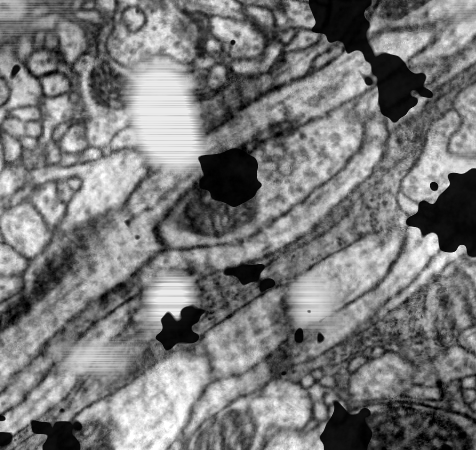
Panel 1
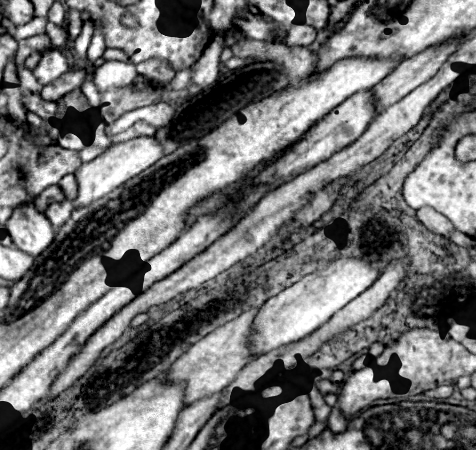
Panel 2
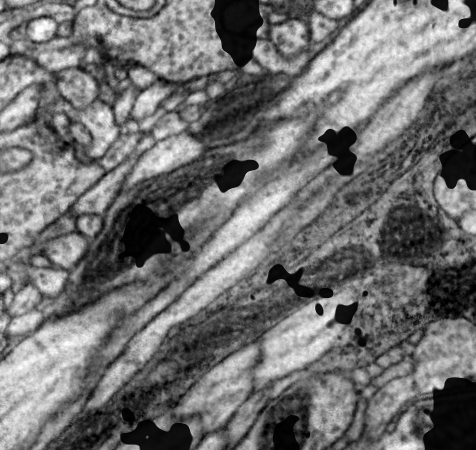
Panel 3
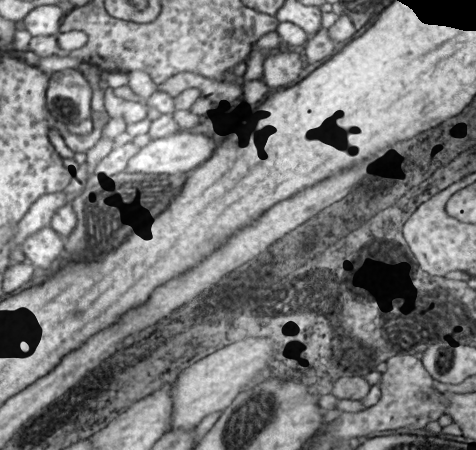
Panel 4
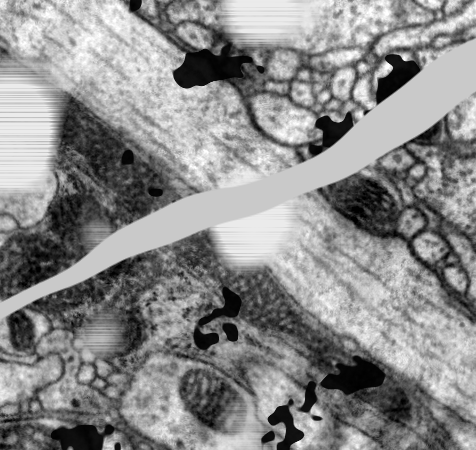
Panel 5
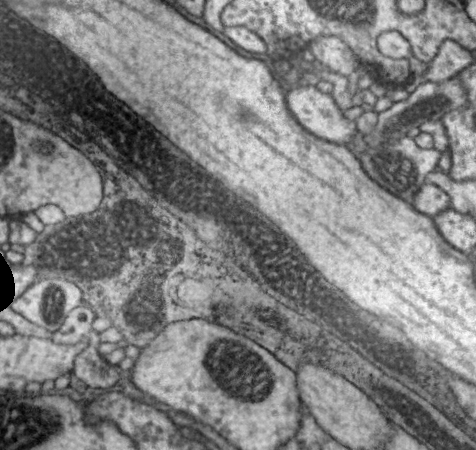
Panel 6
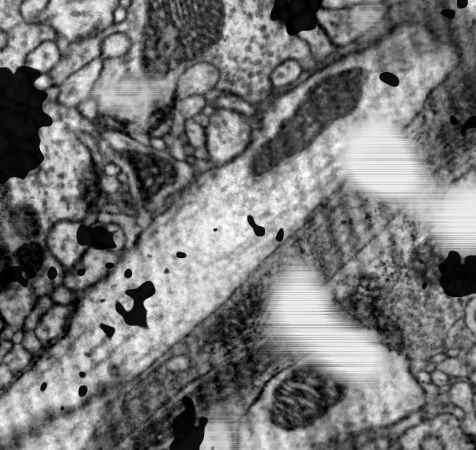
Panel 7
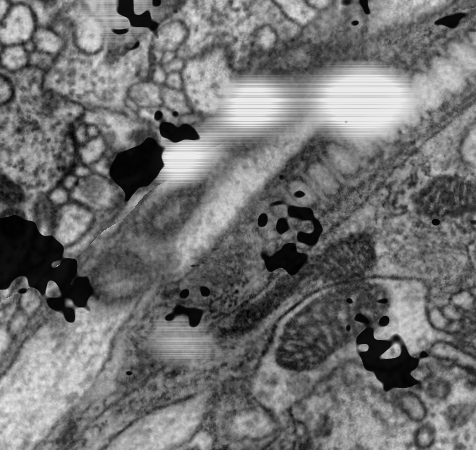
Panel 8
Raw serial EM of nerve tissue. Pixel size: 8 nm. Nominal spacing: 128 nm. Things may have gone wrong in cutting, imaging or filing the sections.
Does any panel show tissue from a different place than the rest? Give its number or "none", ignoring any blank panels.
none

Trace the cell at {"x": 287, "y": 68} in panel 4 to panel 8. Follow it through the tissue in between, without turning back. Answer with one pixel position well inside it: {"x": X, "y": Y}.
{"x": 265, "y": 39}

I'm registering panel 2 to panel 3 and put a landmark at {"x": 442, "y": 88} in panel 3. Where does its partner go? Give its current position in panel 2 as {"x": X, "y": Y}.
{"x": 422, "y": 95}

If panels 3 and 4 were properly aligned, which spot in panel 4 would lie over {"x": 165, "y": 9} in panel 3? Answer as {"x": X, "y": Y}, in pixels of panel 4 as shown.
{"x": 160, "y": 17}

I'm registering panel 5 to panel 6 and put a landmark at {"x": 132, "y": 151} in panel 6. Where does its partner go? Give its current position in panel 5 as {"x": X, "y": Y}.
{"x": 79, "y": 146}

